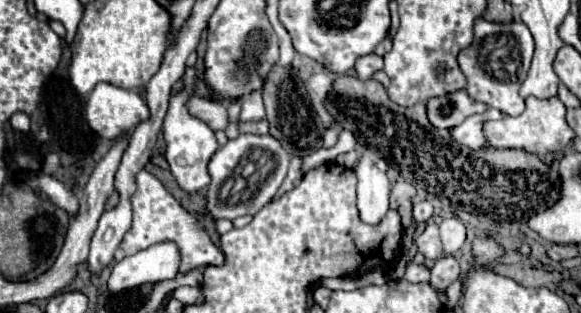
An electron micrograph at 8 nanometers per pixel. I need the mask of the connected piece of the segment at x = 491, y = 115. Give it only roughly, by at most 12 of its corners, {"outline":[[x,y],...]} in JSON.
{"outline":[[499,109],[467,117],[451,137],[471,149],[485,145],[483,123],[501,119]]}

